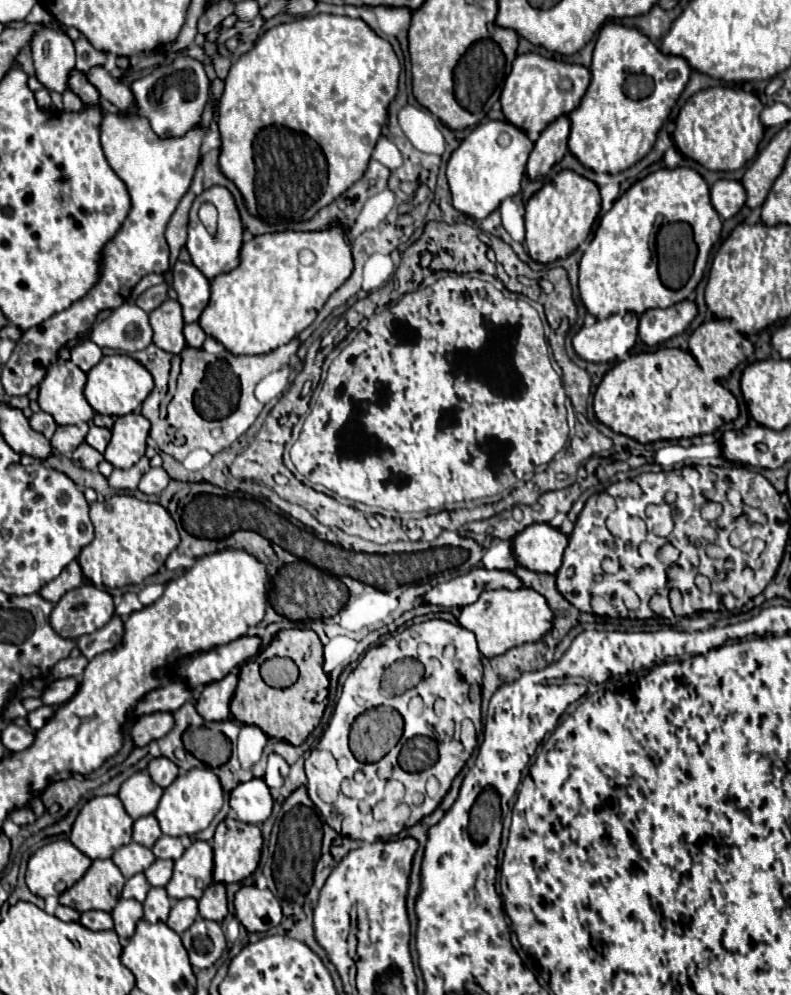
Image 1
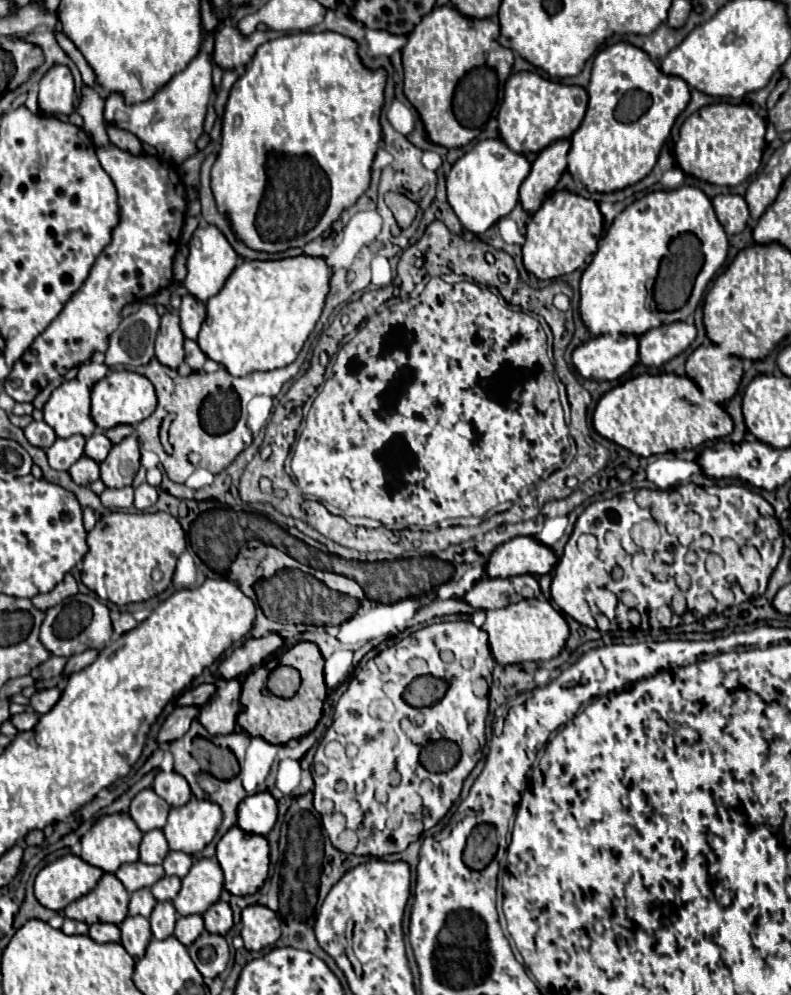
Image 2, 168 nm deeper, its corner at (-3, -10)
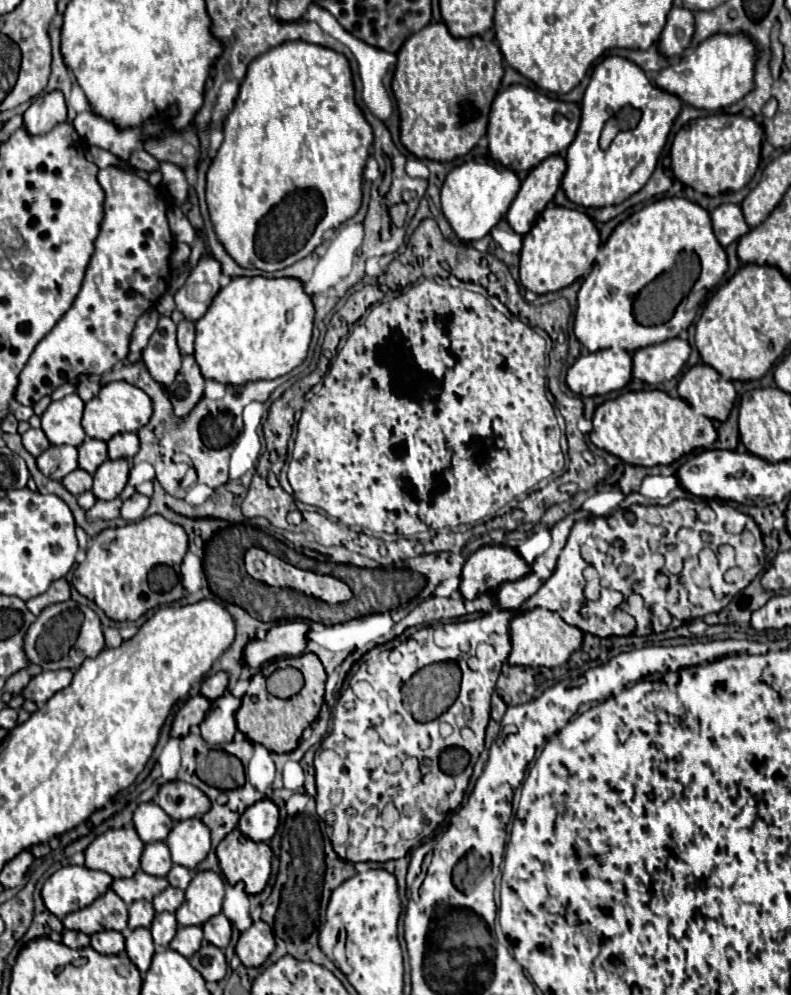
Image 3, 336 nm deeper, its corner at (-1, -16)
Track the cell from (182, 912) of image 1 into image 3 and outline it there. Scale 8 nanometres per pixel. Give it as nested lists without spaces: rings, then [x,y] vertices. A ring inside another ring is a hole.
[[[178,926],[176,936],[170,942],[170,948],[180,952],[184,958],[190,958],[202,944],[202,928],[200,926]]]

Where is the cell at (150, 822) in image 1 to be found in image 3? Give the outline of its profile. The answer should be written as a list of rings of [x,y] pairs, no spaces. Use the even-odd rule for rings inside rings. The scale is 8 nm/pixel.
[[[152,842],[144,846],[142,852],[142,870],[152,876],[166,876],[172,868],[170,850],[164,842]]]

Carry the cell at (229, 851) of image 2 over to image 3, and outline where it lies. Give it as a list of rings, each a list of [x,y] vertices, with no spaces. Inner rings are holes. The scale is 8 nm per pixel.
[[[234,828],[216,848],[218,854],[218,862],[222,868],[224,878],[228,880],[230,886],[234,886],[236,882],[244,882],[246,884],[246,894],[260,894],[270,878],[270,862],[272,862],[272,850],[266,842],[254,842],[248,836],[244,836],[238,828]]]

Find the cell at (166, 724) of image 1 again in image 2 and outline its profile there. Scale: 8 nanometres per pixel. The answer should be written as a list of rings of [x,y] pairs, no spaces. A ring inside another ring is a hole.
[[[178,706],[178,708],[174,708],[174,712],[162,724],[162,730],[158,734],[158,742],[172,742],[172,740],[182,738],[188,732],[190,722],[198,716],[198,712],[200,712],[198,706]]]

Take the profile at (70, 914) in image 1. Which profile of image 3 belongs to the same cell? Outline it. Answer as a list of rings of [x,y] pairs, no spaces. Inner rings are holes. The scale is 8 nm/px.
[[[64,930],[62,932],[62,942],[68,948],[82,948],[82,946],[90,944],[90,936],[82,934],[82,932],[74,932],[74,930]]]

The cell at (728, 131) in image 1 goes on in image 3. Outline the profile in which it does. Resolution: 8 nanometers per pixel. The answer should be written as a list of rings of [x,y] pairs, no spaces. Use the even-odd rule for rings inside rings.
[[[722,112],[692,120],[676,132],[672,142],[670,158],[674,178],[708,196],[740,190],[758,170],[762,136],[762,126],[754,118],[744,118],[740,114]]]

